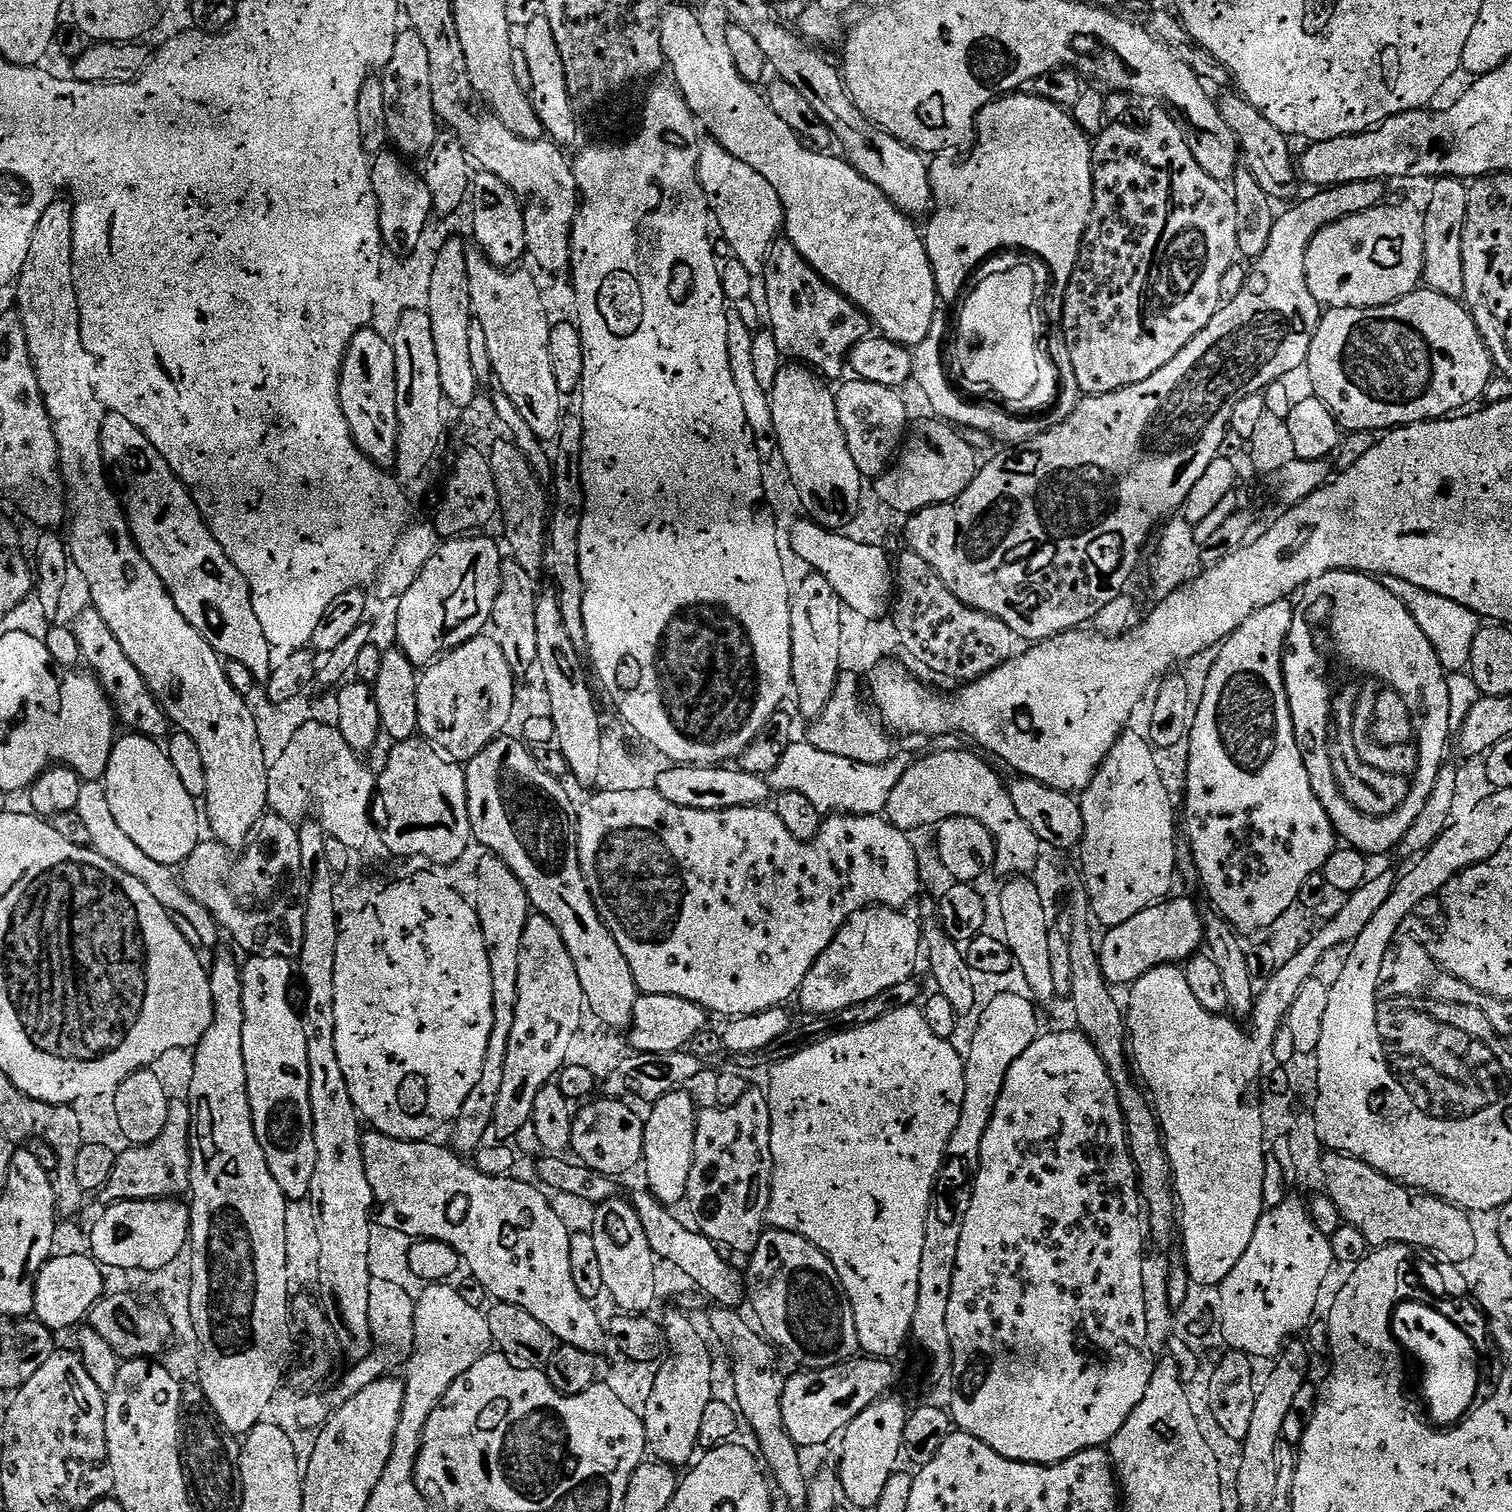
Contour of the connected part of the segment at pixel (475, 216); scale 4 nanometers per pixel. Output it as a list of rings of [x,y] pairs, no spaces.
[[[480,170],[472,177],[470,185],[470,208],[472,204],[472,232],[481,249],[490,257],[493,264],[499,268],[511,269],[520,259],[525,259],[528,247],[526,246],[526,222],[524,221],[524,205],[494,174]]]

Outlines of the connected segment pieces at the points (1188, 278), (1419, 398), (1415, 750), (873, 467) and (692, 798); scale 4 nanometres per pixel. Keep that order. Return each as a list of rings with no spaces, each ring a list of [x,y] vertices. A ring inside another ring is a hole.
[[[1164,116],[1155,117],[1148,127],[1144,129],[1128,129],[1119,123],[1109,123],[1104,131],[1094,140],[1095,168],[1093,170],[1093,198],[1095,208],[1093,210],[1093,221],[1084,236],[1084,242],[1079,250],[1079,263],[1076,271],[1069,280],[1069,284],[1062,292],[1064,297],[1064,323],[1062,329],[1065,340],[1069,346],[1070,361],[1073,362],[1071,379],[1076,379],[1076,384],[1081,388],[1084,396],[1101,396],[1110,394],[1119,388],[1125,388],[1138,382],[1146,382],[1154,370],[1162,370],[1166,362],[1186,346],[1205,326],[1214,318],[1214,314],[1221,308],[1219,298],[1222,276],[1234,263],[1237,263],[1239,253],[1238,232],[1240,220],[1238,210],[1235,209],[1235,198],[1233,193],[1221,181],[1216,180],[1194,158],[1191,146],[1183,127],[1168,124]]]
[[[1421,286],[1416,291],[1406,294],[1400,300],[1390,302],[1377,308],[1330,308],[1320,317],[1320,325],[1314,334],[1314,342],[1310,342],[1310,354],[1306,365],[1306,373],[1312,379],[1311,391],[1319,400],[1336,415],[1336,423],[1341,429],[1352,432],[1376,432],[1399,428],[1405,424],[1423,424],[1426,420],[1438,420],[1451,417],[1461,410],[1467,409],[1488,388],[1492,380],[1494,365],[1488,353],[1486,342],[1474,322],[1471,311],[1460,300],[1450,298],[1446,294],[1436,292],[1433,288]]]
[[[1327,572],[1322,578],[1318,578],[1305,586],[1299,593],[1299,600],[1300,605],[1297,603],[1294,608],[1292,628],[1288,631],[1288,643],[1284,654],[1284,685],[1288,688],[1288,704],[1292,708],[1292,721],[1294,722],[1294,730],[1296,731],[1296,741],[1300,743],[1300,752],[1304,755],[1306,768],[1310,774],[1312,785],[1314,786],[1314,792],[1316,797],[1322,802],[1322,806],[1326,810],[1329,818],[1331,818],[1332,825],[1336,827],[1337,837],[1345,845],[1357,848],[1359,852],[1365,854],[1388,852],[1391,848],[1393,851],[1402,842],[1406,830],[1410,830],[1410,826],[1414,826],[1414,818],[1418,818],[1418,814],[1422,814],[1422,806],[1426,806],[1426,802],[1430,798],[1430,790],[1434,790],[1434,786],[1436,785],[1440,767],[1446,762],[1444,751],[1448,748],[1448,735],[1453,731],[1450,726],[1450,690],[1448,689],[1448,676],[1444,671],[1444,667],[1440,664],[1440,659],[1434,650],[1434,646],[1430,642],[1430,638],[1426,638],[1426,634],[1422,634],[1422,626],[1418,626],[1418,622],[1414,622],[1410,610],[1406,610],[1406,606],[1402,602],[1398,602],[1398,598],[1394,598],[1394,594],[1390,594],[1390,590],[1386,590],[1379,579],[1362,572]]]
[[[855,378],[845,379],[839,387],[835,389],[838,422],[846,434],[850,458],[854,458],[854,466],[858,466],[861,477],[879,478],[888,471],[906,439],[910,428],[908,408],[900,397],[901,393],[895,388]]]
[[[671,765],[657,778],[656,791],[668,802],[684,809],[714,810],[757,807],[765,805],[772,789],[765,777],[752,775],[744,769],[719,765]]]

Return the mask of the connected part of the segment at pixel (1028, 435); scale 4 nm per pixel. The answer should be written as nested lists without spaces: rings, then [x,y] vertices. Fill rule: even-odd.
[[[938,310],[932,319],[930,334],[921,344],[915,345],[912,357],[912,374],[914,384],[924,391],[926,399],[932,403],[932,408],[937,417],[951,422],[953,425],[961,426],[965,424],[968,428],[973,428],[976,432],[989,432],[992,436],[997,436],[1004,442],[1023,442],[1037,436],[1039,432],[1045,431],[1046,424],[1040,420],[1019,420],[1019,415],[1005,410],[1003,407],[987,408],[984,404],[971,404],[968,400],[963,400],[958,393],[952,389],[952,384],[948,381],[948,376],[944,373],[944,331],[948,328],[948,320],[944,317],[944,312]]]

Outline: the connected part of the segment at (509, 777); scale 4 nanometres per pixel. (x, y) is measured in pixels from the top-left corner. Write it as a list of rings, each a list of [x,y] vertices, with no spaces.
[[[505,734],[467,761],[468,817],[475,843],[504,860],[522,882],[531,907],[558,926],[574,958],[587,1011],[614,1029],[631,1029],[638,989],[630,962],[604,925],[584,881],[578,856],[577,805],[572,805],[562,780],[547,773],[532,756],[531,747],[520,740]]]

